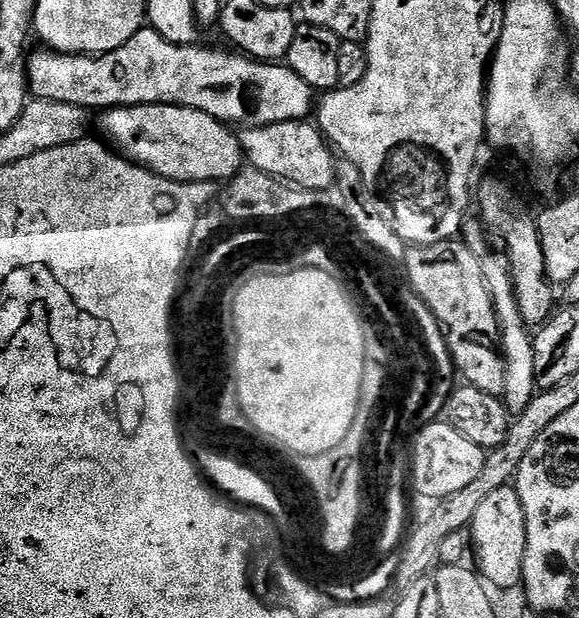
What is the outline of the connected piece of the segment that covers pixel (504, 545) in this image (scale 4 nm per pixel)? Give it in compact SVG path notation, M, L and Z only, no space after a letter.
M515 485L497 488L474 512L470 527L470 546L476 549L479 573L498 588L512 589L522 582L522 564L526 556L526 516Z

